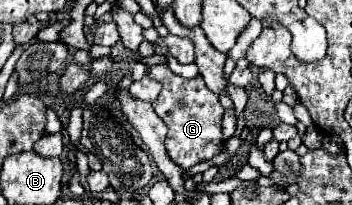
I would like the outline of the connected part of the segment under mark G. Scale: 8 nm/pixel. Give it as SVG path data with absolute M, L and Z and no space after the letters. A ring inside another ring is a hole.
M168 65L150 67L148 77L158 79L164 85L160 97L152 105L154 105L154 111L158 113L158 117L162 117L162 121L168 127L166 151L168 151L170 159L188 171L192 165L218 155L222 149L222 141L224 141L222 125L220 125L224 109L218 101L218 95L210 93L210 89L206 89L202 77L198 75L196 79L188 81L180 75L174 75L168 69Z

